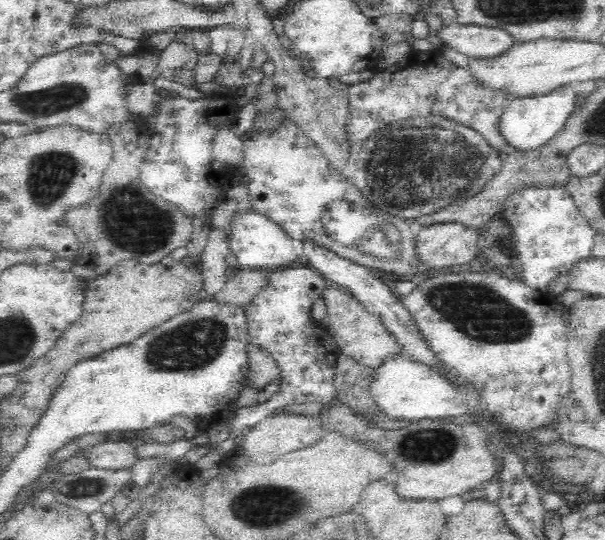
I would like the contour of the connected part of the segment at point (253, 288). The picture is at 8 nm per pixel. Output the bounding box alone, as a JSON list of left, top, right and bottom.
[213,269,270,308]

